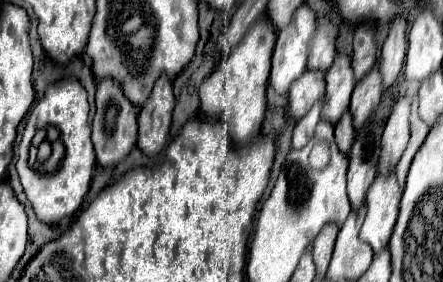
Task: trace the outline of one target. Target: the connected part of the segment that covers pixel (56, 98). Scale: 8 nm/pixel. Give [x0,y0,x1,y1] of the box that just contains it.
[17,78,95,224]

